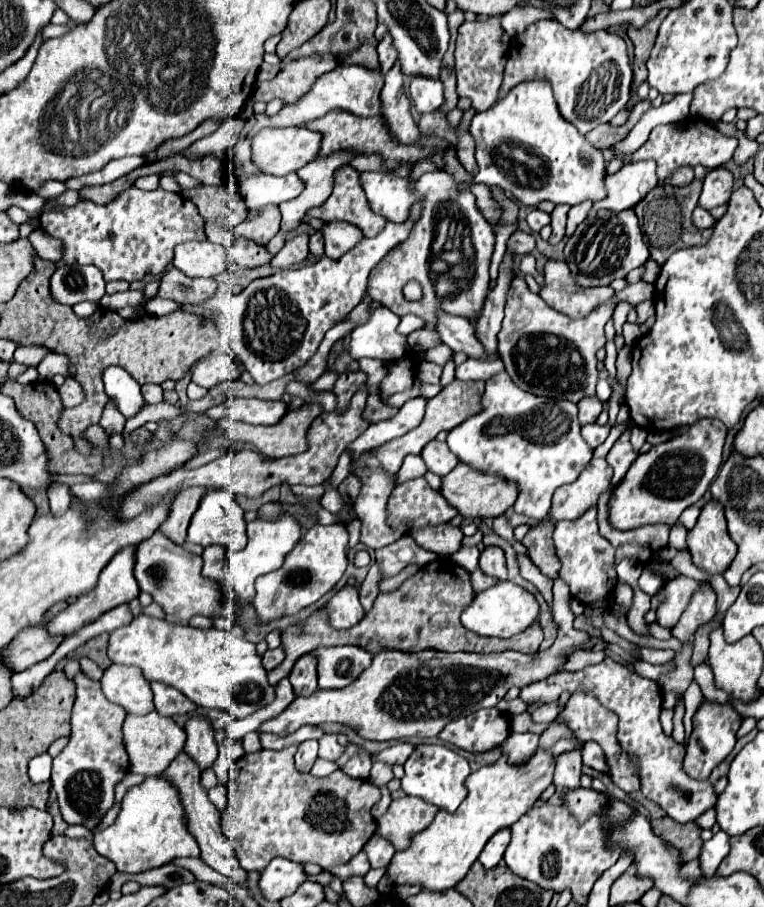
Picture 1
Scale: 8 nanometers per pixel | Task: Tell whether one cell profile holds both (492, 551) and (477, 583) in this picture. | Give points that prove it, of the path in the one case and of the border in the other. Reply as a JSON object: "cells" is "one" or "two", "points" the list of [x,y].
{"cells":"two","points":[[479,568],[486,575],[491,575],[492,577],[501,579],[501,581]]}

